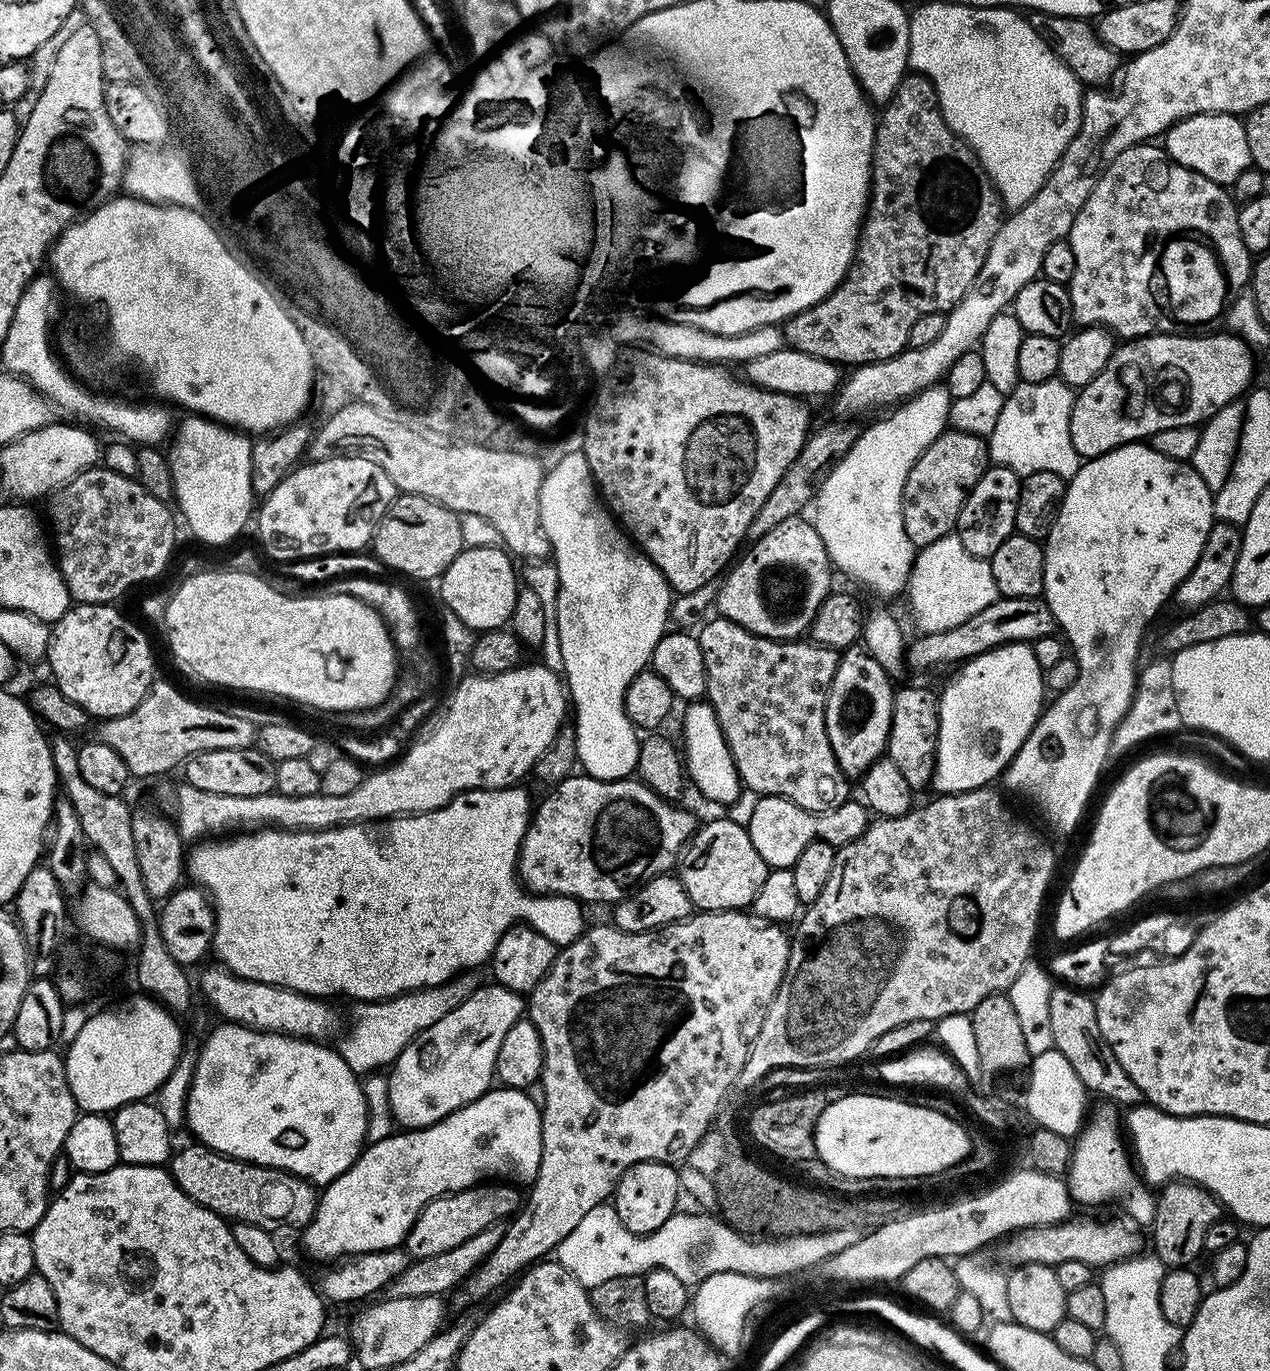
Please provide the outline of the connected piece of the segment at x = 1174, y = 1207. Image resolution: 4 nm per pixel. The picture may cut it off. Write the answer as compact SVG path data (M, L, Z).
M1169 1182L1159 1189L1156 1196L1151 1251L1163 1263L1165 1269L1192 1268L1195 1260L1204 1252L1206 1230L1221 1219L1222 1205L1212 1193L1197 1184L1187 1182Z

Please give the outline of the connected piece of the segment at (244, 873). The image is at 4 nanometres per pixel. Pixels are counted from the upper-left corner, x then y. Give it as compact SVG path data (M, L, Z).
M513 786L511 788L473 788L471 792L462 792L459 796L455 796L449 804L445 804L443 808L434 810L433 812L422 812L410 816L397 816L381 820L379 822L357 822L355 824L345 824L338 828L326 828L323 832L305 832L303 830L260 830L256 834L250 836L240 836L237 840L232 840L229 844L218 844L205 850L197 862L196 868L200 871L203 887L206 889L212 907L216 913L216 933L212 936L214 945L214 956L216 956L221 965L233 972L235 976L241 976L243 980L257 980L263 984L273 984L275 988L288 988L292 992L303 992L305 996L315 996L317 998L333 998L332 996L349 996L352 1002L371 1002L373 1000L392 1000L396 996L402 996L406 992L419 992L422 988L439 988L447 985L447 980L455 978L459 972L464 972L467 968L476 968L479 964L487 965L491 961L494 950L498 946L498 942L502 938L502 934L506 934L506 930L510 930L515 924L527 924L528 927L538 930L538 934L542 934L546 938L550 938L550 942L554 942L558 946L563 946L574 942L583 934L586 927L584 921L584 912L581 901L575 900L573 896L542 896L533 894L528 891L520 882L518 875L518 861L520 859L520 843L524 841L524 835L528 832L530 817L534 812L534 804L528 801L528 796L523 792L523 787Z

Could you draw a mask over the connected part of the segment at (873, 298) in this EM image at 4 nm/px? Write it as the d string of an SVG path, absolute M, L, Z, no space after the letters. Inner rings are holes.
M909 71L902 78L902 82L898 82L898 90L892 95L892 99L883 105L881 112L884 113L879 113L876 122L876 141L872 147L872 190L868 198L868 210L860 229L860 243L856 245L856 257L853 258L848 273L844 275L844 281L829 296L822 298L822 302L802 310L796 316L791 316L782 325L784 342L787 347L841 366L877 364L894 358L908 347L910 326L914 326L914 322L918 322L918 318L922 318L922 314L931 312L947 314L964 297L966 290L970 290L970 282L974 282L974 278L978 278L978 270L982 270L982 262L986 262L990 242L994 242L994 236L998 234L1006 216L1005 205L1002 203L996 187L992 185L988 171L980 165L980 160L973 154L972 147L954 130L950 130L950 126L944 121L935 87L930 78L920 72Z

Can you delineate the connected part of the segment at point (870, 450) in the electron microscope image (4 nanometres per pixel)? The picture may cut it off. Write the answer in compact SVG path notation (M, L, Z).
M933 386L923 388L912 399L903 401L887 414L881 415L884 416L881 420L874 421L865 432L863 429L857 435L852 449L837 464L832 465L816 492L816 513L811 513L810 519L826 546L829 560L850 579L865 584L870 591L880 596L896 596L899 592L901 595L908 587L908 575L912 573L912 561L916 559L917 549L908 541L902 522L906 478L930 442L934 442L934 438L941 436L949 427L952 401L947 387Z

